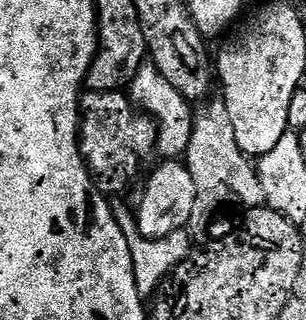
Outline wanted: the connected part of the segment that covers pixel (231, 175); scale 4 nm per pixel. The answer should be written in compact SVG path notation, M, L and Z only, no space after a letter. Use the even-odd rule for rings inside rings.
M211 99L200 109L194 114L192 137L185 154L187 170L189 175L193 175L193 184L197 187L197 203L193 203L189 226L190 232L195 235L206 231L211 216L223 204L243 205L244 210L258 209L267 199L267 190L259 182L258 168L252 158L237 147L237 135L233 135L227 104L222 99Z

